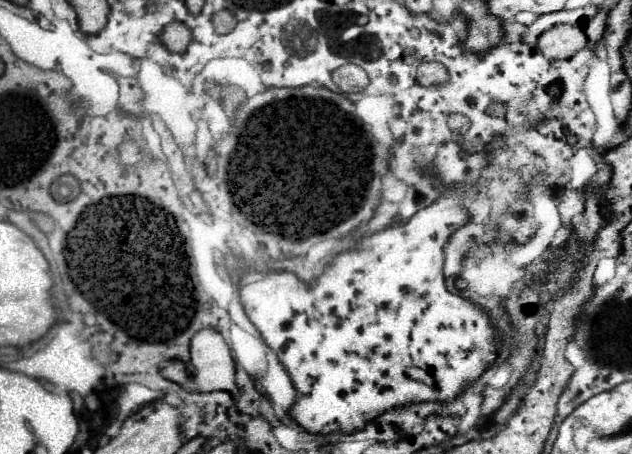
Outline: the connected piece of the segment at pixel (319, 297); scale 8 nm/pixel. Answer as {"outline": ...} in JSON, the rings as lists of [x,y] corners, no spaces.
{"outline":[[[446,143],[438,149],[434,167],[442,173],[448,197],[440,197],[430,207],[420,209],[406,225],[390,227],[360,239],[356,249],[336,255],[314,285],[302,283],[290,271],[252,271],[240,279],[240,299],[248,319],[260,331],[266,345],[278,353],[280,363],[288,369],[288,373],[294,375],[300,399],[290,413],[292,419],[306,431],[324,435],[330,431],[352,433],[362,429],[380,413],[398,405],[452,401],[464,385],[480,377],[496,359],[498,345],[492,337],[494,327],[488,321],[488,315],[468,299],[448,293],[442,275],[444,245],[454,229],[470,219],[468,211],[464,211],[458,203],[468,193],[468,183],[478,179],[486,165],[488,161],[482,153],[462,157],[458,143]]]}

